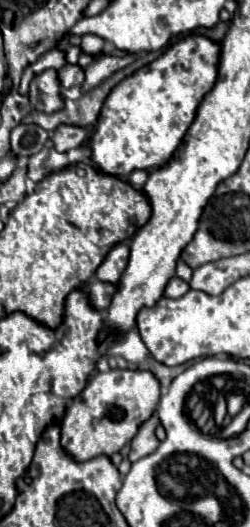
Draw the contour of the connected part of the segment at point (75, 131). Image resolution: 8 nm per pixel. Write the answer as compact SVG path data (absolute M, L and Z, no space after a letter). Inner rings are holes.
M63 124L53 134L53 146L59 152L67 152L71 148L79 148L85 142L87 134L89 134L89 130L85 126L69 126L69 124Z

